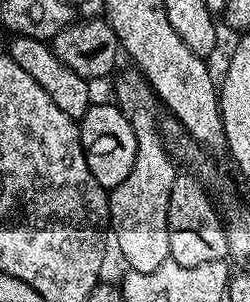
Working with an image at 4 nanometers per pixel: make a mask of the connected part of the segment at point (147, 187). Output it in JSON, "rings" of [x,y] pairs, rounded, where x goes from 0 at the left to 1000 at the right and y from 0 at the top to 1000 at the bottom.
{"rings":[[[480,238],[476,272],[452,281],[452,308],[492,308],[492,334],[508,334],[508,358],[524,374],[540,374],[540,407],[528,414],[532,434],[556,427],[548,454],[548,523],[532,526],[532,563],[464,626],[440,629],[436,675],[444,685],[444,728],[436,735],[440,768],[452,775],[452,811],[476,821],[476,838],[492,848],[492,864],[508,874],[504,887],[528,904],[576,904],[612,897],[624,884],[644,884],[644,871],[676,861],[676,632],[692,632],[692,593],[708,583],[700,560],[704,523],[688,510],[652,520],[656,500],[676,493],[672,470],[644,437],[644,401],[628,387],[604,401],[604,341],[624,331],[624,318],[604,305],[600,281],[572,262],[552,238]]]}

